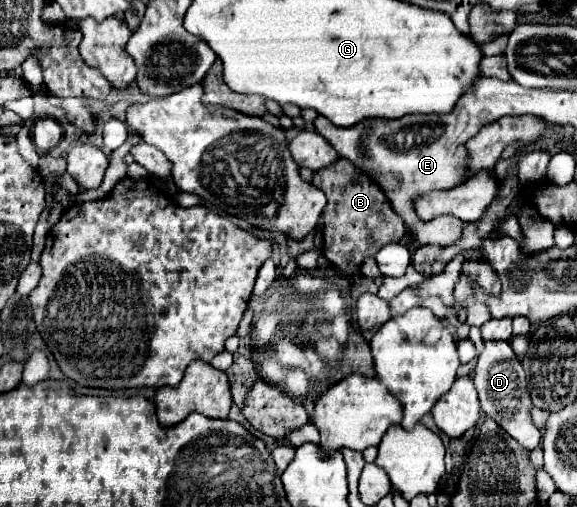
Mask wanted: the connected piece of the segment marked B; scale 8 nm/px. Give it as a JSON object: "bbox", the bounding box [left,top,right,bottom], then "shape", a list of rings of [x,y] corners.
{"bbox":[311,157,406,285],"shape":[[[339,157],[329,167],[315,171],[311,183],[327,195],[327,205],[323,209],[321,233],[323,233],[323,253],[341,271],[353,273],[353,283],[359,285],[365,277],[359,273],[367,257],[375,257],[381,247],[400,242],[406,234],[401,217],[394,211],[383,189],[363,171],[359,171],[349,159]]]}

